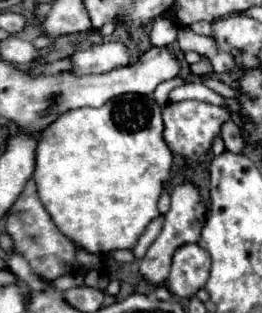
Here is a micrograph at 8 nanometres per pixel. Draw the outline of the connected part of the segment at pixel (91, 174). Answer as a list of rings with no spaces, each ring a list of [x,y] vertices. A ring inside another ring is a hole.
[[[124,94],[108,100],[100,108],[84,106],[68,110],[42,132],[36,148],[36,170],[32,178],[54,224],[78,248],[92,254],[110,254],[114,250],[134,248],[146,226],[160,216],[158,198],[170,178],[172,168],[172,152],[162,138],[162,130],[164,124],[160,106],[154,102],[154,98],[142,94]]]

